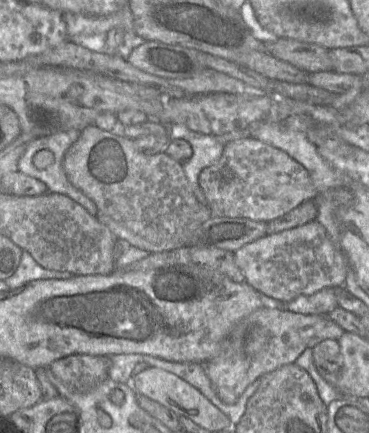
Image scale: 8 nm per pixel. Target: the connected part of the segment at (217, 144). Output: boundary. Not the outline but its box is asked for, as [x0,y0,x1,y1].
[182,132,225,204]

